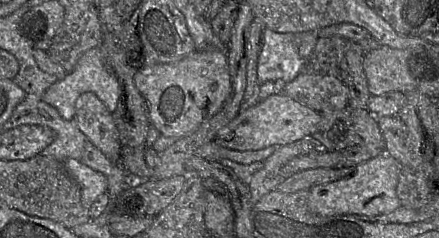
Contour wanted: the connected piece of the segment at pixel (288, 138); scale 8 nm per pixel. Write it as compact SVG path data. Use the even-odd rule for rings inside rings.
M274 94L238 115L217 134L216 141L236 151L260 150L284 146L311 137L321 122L321 114L284 94Z

